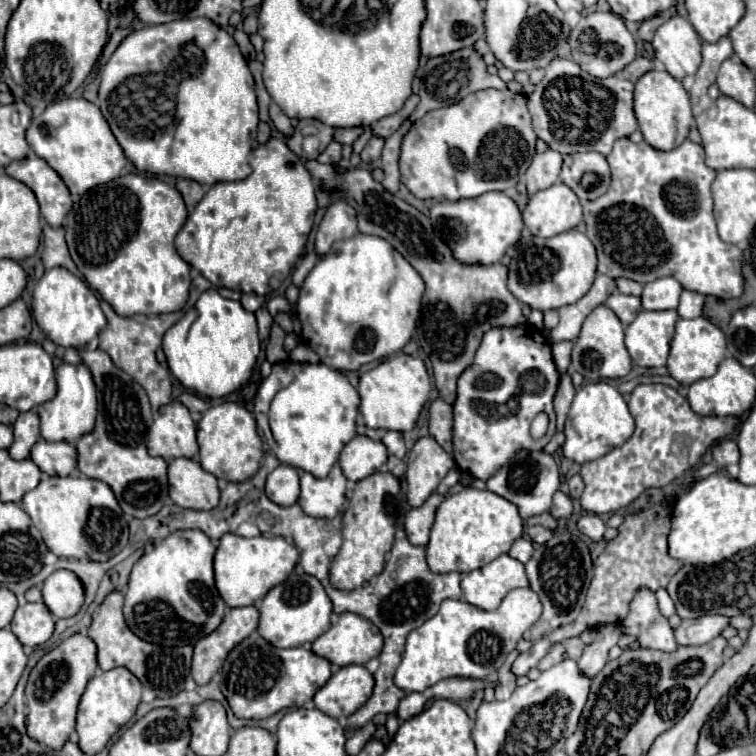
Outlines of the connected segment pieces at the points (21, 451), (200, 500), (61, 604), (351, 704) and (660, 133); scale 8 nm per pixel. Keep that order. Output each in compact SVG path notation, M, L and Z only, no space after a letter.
M34 411L20 413L16 423L14 423L14 443L8 449L12 459L28 459L32 445L40 437L40 421Z
M172 459L168 463L170 499L184 509L214 509L220 499L216 477L202 471L200 463L192 459Z
M60 569L44 581L42 597L54 617L72 617L84 603L84 589L72 571Z
M348 665L334 673L328 683L316 691L314 705L334 719L348 717L368 701L372 687L374 677L366 667Z
M648 71L636 81L634 89L634 113L644 135L644 141L658 151L672 151L674 147L682 145L688 137L690 123L692 123L692 109L690 97L680 81L676 81L666 71Z

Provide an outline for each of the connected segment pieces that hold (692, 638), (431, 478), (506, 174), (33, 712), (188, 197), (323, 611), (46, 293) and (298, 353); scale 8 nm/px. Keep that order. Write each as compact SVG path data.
M702 615L698 619L684 619L680 627L674 629L674 639L678 645L704 645L718 637L720 631L728 627L728 617L722 615Z
M422 437L408 451L406 497L412 507L420 507L438 487L444 475L454 467L454 457L446 453L432 437Z
M486 89L466 95L466 99L426 113L418 119L402 141L400 173L402 183L420 199L468 199L488 191L506 191L516 187L518 179L526 173L536 147L536 133L532 131L532 119L526 109L526 97L508 89Z
M74 633L36 663L36 667L30 671L30 679L26 685L26 729L34 741L44 743L50 749L64 747L68 735L74 731L76 725L76 707L96 667L96 645L90 637L82 633Z
M178 179L178 181L176 181L176 189L180 191L180 195L182 195L188 211L194 211L194 207L198 205L198 201L200 201L202 195L204 195L204 187L202 187L200 183L188 181L188 179Z
M292 575L284 583L276 585L266 593L262 603L258 605L258 611L260 611L258 633L268 643L274 643L274 647L300 647L304 643L312 643L330 629L332 601L324 593L324 587L316 577Z
M64 267L48 269L42 275L34 289L32 313L46 337L60 347L84 349L106 327L106 317L100 309L100 301L94 295L94 291L80 277L72 275Z
M300 343L294 351L290 351L292 361L302 361L302 363L320 363L320 357L304 343Z

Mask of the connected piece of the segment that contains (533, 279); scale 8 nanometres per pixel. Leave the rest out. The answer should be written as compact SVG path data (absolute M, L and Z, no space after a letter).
M580 201L583 221L572 231L554 235L550 239L534 237L530 243L516 247L508 263L508 289L530 309L546 311L572 305L592 287L596 277L596 249L586 235L588 229L584 221L584 203L590 201Z

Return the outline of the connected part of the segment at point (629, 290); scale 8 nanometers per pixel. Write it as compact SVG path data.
M618 279L616 285L618 285L618 291L624 295L640 295L642 293L642 285L634 283L632 279Z

